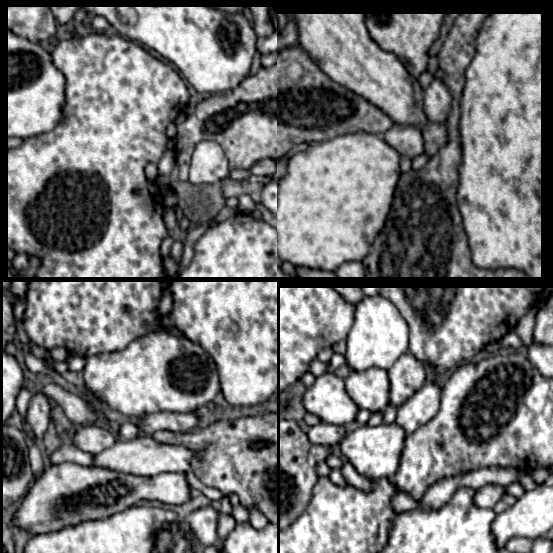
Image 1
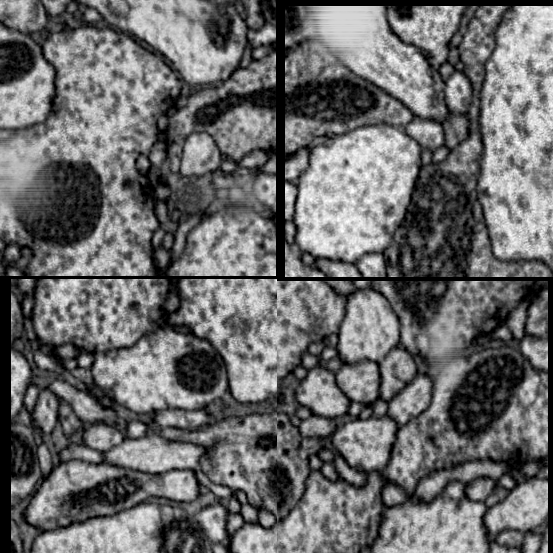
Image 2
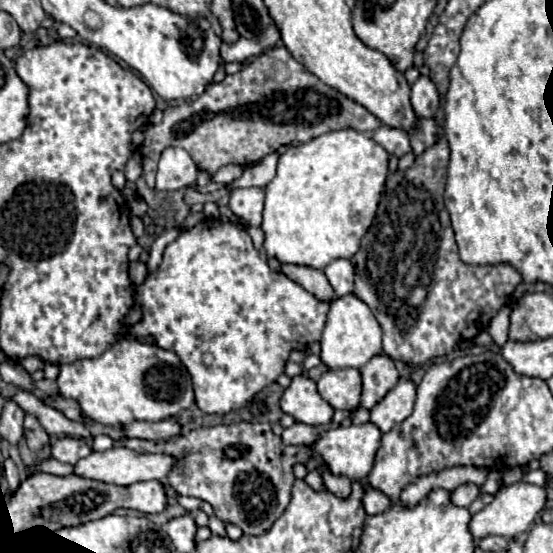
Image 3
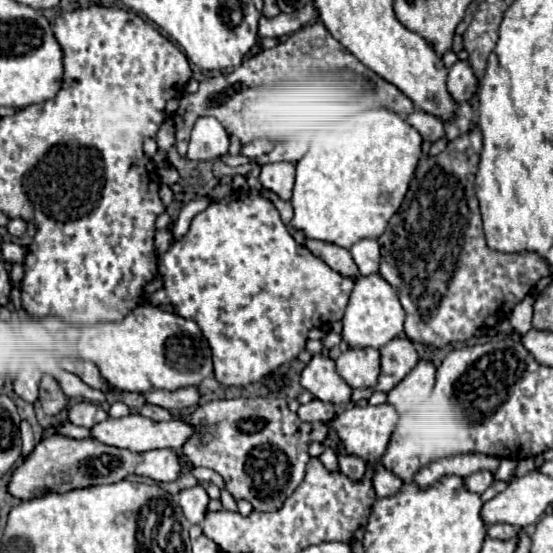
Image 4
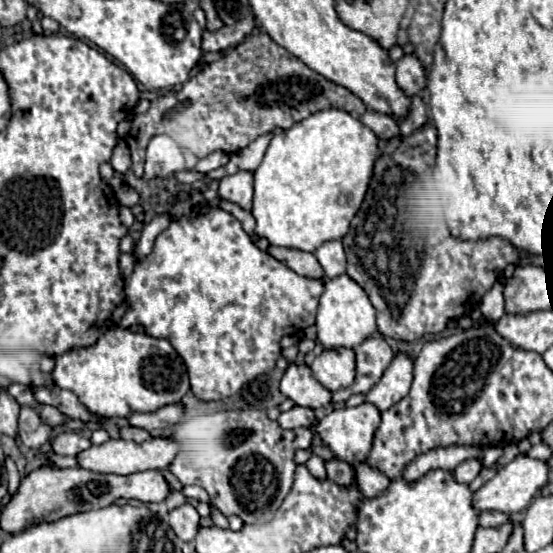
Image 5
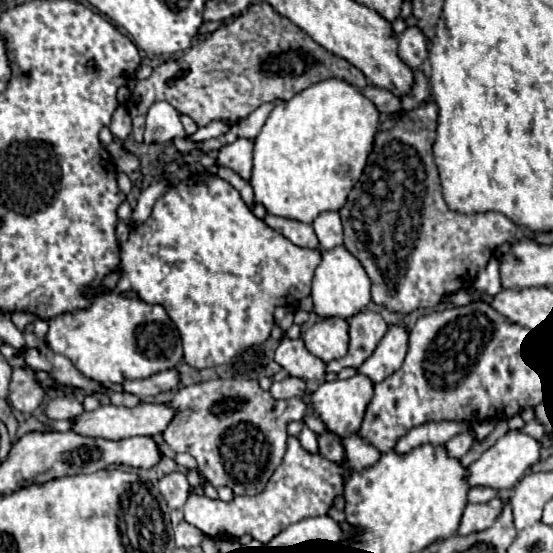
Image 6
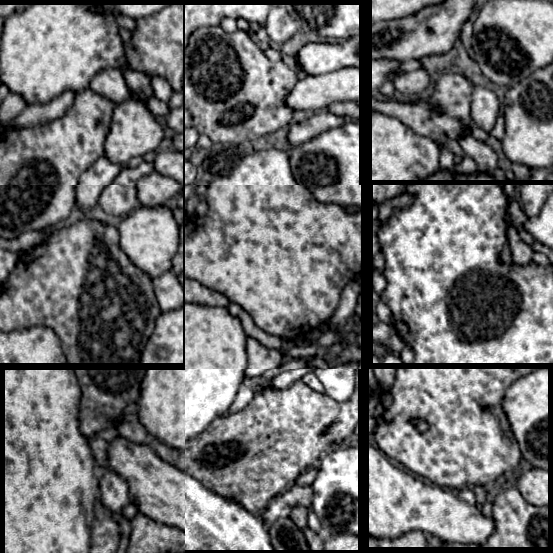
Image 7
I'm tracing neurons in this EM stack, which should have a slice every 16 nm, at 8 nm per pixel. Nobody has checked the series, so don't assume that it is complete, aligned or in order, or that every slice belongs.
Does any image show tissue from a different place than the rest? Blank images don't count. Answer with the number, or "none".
none

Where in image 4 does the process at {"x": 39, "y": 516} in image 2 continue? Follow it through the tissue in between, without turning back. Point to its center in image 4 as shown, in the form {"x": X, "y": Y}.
{"x": 58, "y": 465}

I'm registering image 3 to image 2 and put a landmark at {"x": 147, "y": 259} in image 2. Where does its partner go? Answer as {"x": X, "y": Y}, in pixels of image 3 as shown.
{"x": 123, "y": 274}

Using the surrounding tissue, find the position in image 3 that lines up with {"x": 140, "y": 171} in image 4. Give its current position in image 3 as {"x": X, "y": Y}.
{"x": 110, "y": 205}

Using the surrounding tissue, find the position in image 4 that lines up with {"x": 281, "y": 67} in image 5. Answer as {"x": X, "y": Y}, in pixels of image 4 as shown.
{"x": 334, "y": 61}

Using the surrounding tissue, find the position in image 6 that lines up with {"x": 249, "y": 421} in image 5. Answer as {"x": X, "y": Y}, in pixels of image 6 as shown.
{"x": 241, "y": 390}

